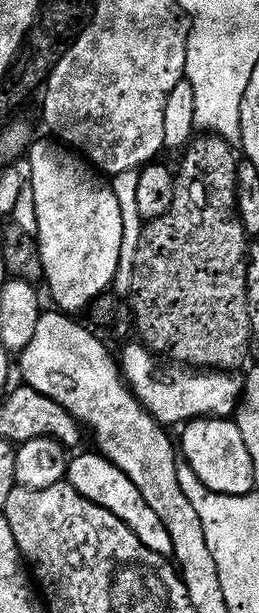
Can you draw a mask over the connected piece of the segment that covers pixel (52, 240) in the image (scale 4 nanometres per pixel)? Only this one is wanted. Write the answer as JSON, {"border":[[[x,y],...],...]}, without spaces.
{"border":[[[68,150],[60,151],[64,152],[52,152],[44,160],[44,193],[41,191],[36,198],[38,230],[35,237],[40,245],[42,280],[52,291],[52,300],[56,303],[53,305],[65,314],[80,314],[113,287],[122,254],[122,206],[111,183],[87,160]]]}

